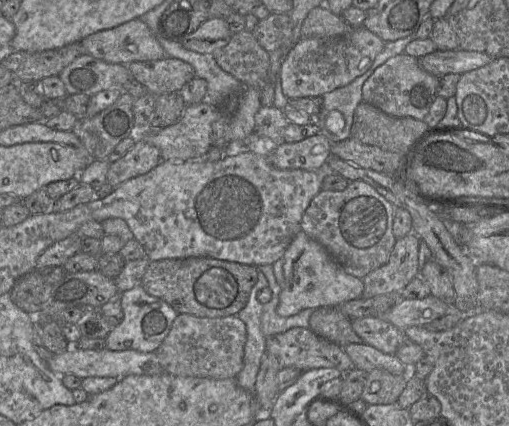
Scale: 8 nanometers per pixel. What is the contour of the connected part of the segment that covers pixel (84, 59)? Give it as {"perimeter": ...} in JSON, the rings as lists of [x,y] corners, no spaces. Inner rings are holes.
{"perimeter":[[[87,53],[76,57],[59,74],[68,95],[88,96],[111,88],[123,91],[129,76],[127,65],[108,63]]]}

